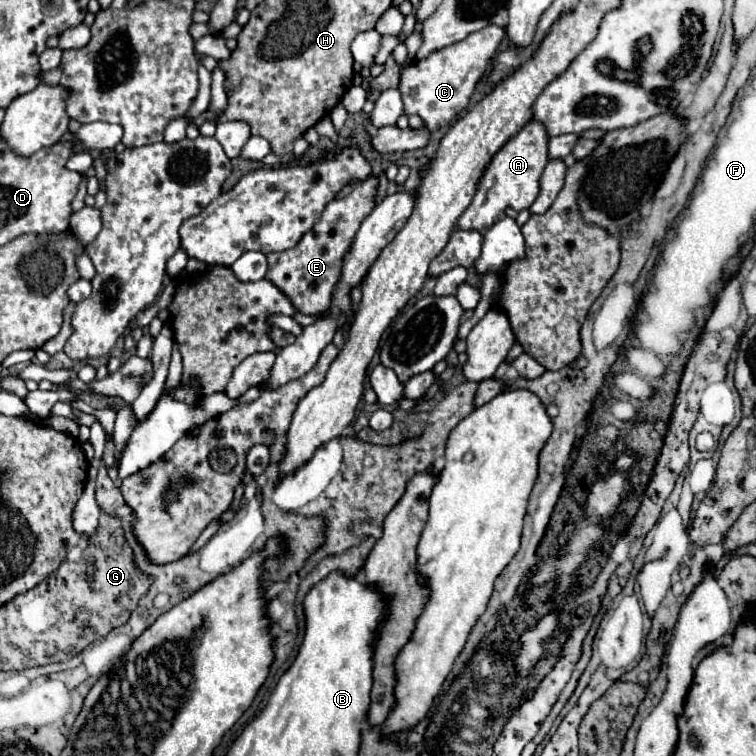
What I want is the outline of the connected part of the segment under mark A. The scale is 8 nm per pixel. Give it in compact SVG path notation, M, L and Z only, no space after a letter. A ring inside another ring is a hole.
M529 122L517 136L513 136L489 162L483 170L483 176L477 184L477 192L469 204L469 208L459 216L457 228L461 230L487 230L507 208L517 212L529 208L537 198L539 178L547 166L547 132L543 124Z

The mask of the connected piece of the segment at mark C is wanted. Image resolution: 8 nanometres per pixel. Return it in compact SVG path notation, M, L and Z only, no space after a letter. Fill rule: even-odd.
M485 26L479 32L469 34L465 40L451 44L443 50L433 52L425 60L417 60L401 70L399 90L405 104L405 116L417 114L429 132L447 126L461 110L467 108L469 98L477 82L485 76L491 58L497 54L499 42L505 36L505 30L499 26Z

